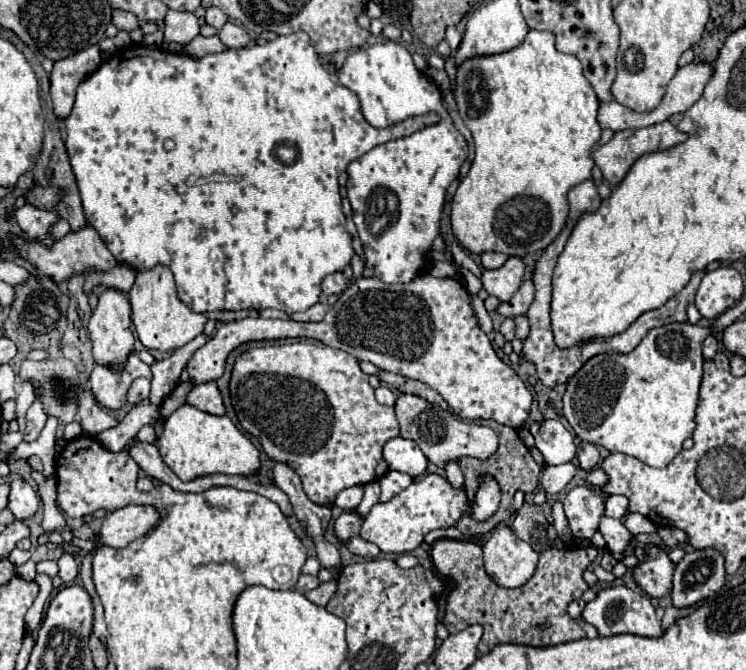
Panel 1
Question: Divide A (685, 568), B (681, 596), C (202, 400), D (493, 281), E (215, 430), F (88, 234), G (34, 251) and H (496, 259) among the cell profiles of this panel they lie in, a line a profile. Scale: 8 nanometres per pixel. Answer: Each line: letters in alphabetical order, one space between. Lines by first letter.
A B
C
D
E
F G
H

